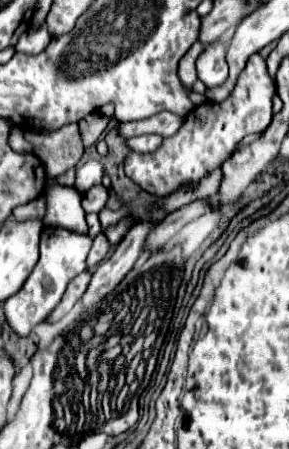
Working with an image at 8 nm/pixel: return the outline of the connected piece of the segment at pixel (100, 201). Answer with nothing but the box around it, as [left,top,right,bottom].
[82,185,108,213]

